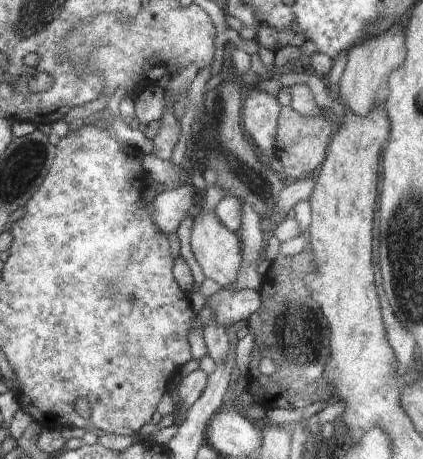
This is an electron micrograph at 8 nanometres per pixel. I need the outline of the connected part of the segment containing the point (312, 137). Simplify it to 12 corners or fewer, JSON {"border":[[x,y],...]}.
{"border":[[290,105],[278,119],[275,155],[281,176],[320,169],[332,117],[302,117]]}

